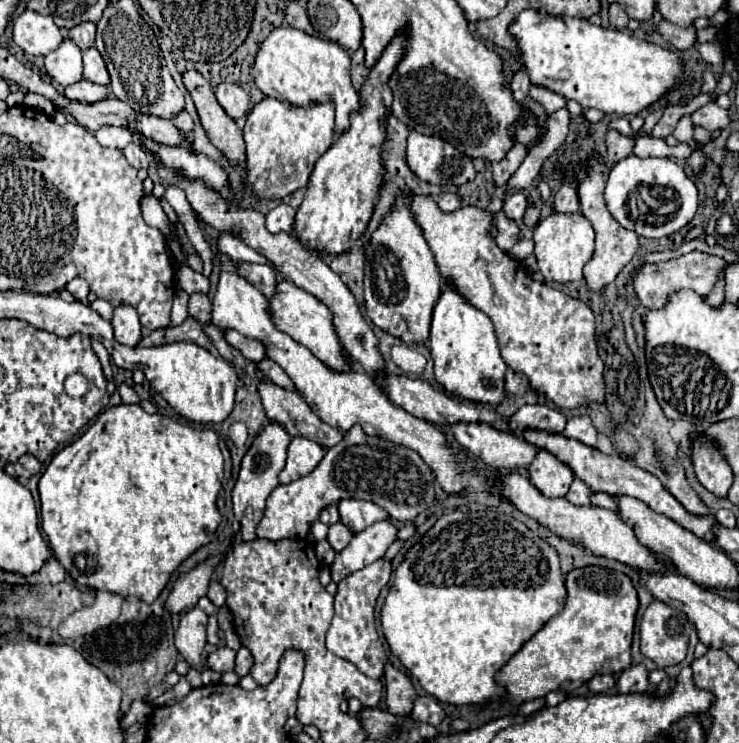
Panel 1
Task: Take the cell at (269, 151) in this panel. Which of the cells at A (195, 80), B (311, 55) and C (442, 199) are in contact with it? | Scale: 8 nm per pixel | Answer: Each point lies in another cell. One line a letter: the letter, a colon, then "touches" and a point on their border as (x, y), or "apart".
A: touches (244, 147)
B: touches (307, 107)
C: apart

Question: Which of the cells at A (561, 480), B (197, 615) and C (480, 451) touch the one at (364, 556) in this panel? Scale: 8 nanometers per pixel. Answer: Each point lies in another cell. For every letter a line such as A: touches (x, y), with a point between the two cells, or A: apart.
A: apart
B: apart
C: apart

